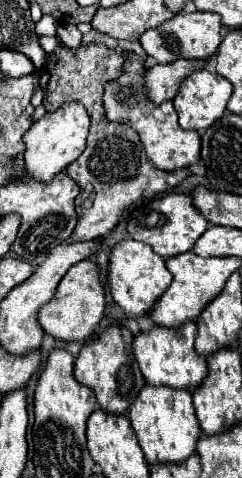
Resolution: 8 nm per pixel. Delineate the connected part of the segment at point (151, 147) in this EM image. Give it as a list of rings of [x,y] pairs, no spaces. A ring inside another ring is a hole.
[[[128,53],[128,61],[124,63],[124,75],[106,83],[106,93],[104,93],[104,107],[106,115],[110,121],[126,121],[130,127],[134,127],[140,135],[140,141],[144,145],[144,151],[148,159],[164,171],[174,171],[174,169],[184,169],[190,167],[198,161],[200,157],[200,135],[196,131],[186,131],[178,125],[178,115],[174,111],[174,105],[162,103],[154,105],[146,99],[144,95],[144,61],[138,59],[136,55]]]

